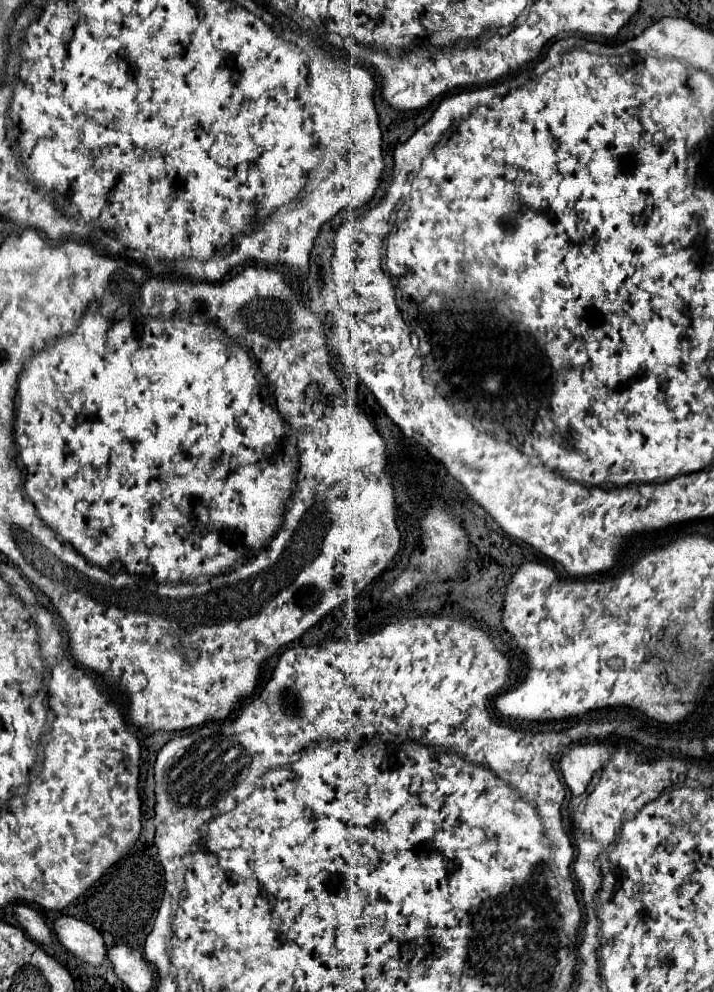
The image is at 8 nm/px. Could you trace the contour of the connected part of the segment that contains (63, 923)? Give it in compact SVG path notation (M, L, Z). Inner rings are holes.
M59 915L53 921L53 931L59 943L81 961L89 965L101 965L107 959L105 941L91 923L69 915Z

